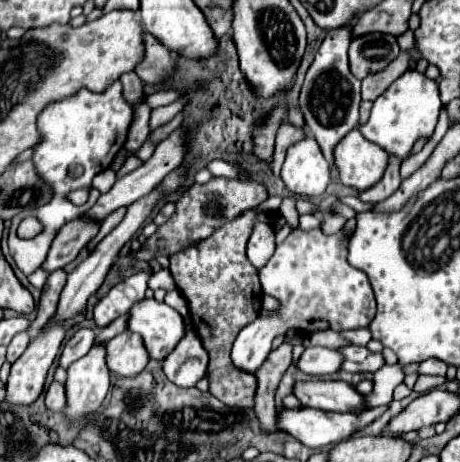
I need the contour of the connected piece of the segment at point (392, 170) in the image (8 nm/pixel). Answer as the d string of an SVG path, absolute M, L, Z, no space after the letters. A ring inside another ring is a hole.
M390 157L390 165L382 177L382 181L366 191L360 193L360 201L364 203L378 203L378 201L384 201L388 199L398 187L400 187L400 175L398 175L398 169L400 169L400 161L394 161L394 157Z

